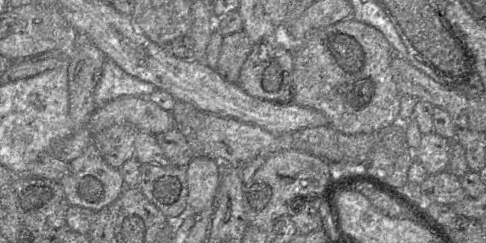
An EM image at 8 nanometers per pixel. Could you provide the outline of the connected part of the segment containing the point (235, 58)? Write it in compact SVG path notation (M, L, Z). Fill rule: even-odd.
M243 30L223 36L216 71L224 80L238 83L241 68L253 45Z

